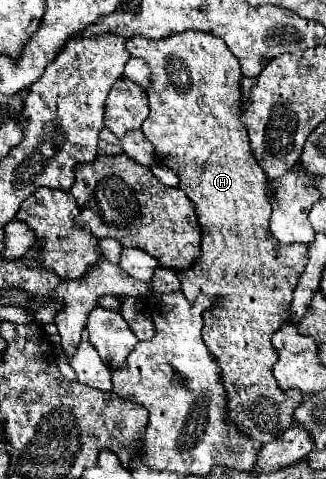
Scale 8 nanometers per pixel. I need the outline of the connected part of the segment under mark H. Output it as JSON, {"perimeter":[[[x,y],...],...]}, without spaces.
{"perimeter":[[[186,31],[186,33],[180,33],[180,35],[174,35],[174,37],[166,37],[162,41],[150,41],[146,37],[132,37],[130,39],[130,55],[132,57],[140,57],[144,59],[148,65],[150,65],[150,71],[152,71],[152,85],[148,89],[148,99],[150,99],[150,115],[148,119],[142,123],[142,131],[146,135],[146,139],[154,145],[154,153],[158,157],[158,161],[166,167],[170,167],[178,177],[180,177],[180,183],[178,187],[186,193],[186,197],[194,203],[196,207],[196,215],[198,215],[198,223],[202,227],[202,255],[194,261],[194,265],[190,269],[184,269],[184,271],[178,271],[178,277],[182,281],[182,293],[192,301],[196,299],[198,295],[204,295],[208,299],[216,299],[216,305],[204,313],[204,329],[202,329],[202,337],[204,337],[204,343],[208,347],[208,351],[212,351],[212,355],[216,357],[220,369],[222,369],[222,379],[224,379],[224,387],[226,387],[226,393],[228,393],[228,407],[230,407],[230,417],[234,417],[236,425],[240,427],[242,433],[246,433],[246,437],[254,439],[254,441],[260,441],[260,443],[268,443],[268,441],[274,441],[278,439],[294,421],[294,409],[302,403],[302,393],[298,391],[282,391],[278,387],[278,383],[274,381],[274,375],[272,375],[272,367],[274,367],[274,361],[278,359],[278,355],[274,353],[274,347],[272,347],[272,333],[278,331],[288,319],[290,319],[290,303],[292,303],[292,293],[294,293],[294,287],[298,283],[298,277],[302,273],[302,265],[306,265],[306,247],[304,245],[282,245],[276,237],[272,237],[270,229],[268,229],[268,221],[270,221],[270,213],[272,213],[272,207],[270,207],[270,201],[266,197],[266,185],[268,185],[268,179],[266,179],[266,173],[262,171],[262,167],[258,165],[258,161],[254,159],[254,153],[252,153],[252,147],[250,147],[250,139],[248,139],[248,133],[244,129],[244,123],[240,121],[240,115],[242,115],[242,93],[240,93],[240,79],[242,79],[242,73],[240,73],[240,63],[238,59],[230,53],[230,49],[226,49],[226,43],[214,35],[208,35],[208,33],[198,33],[198,31]]]}

